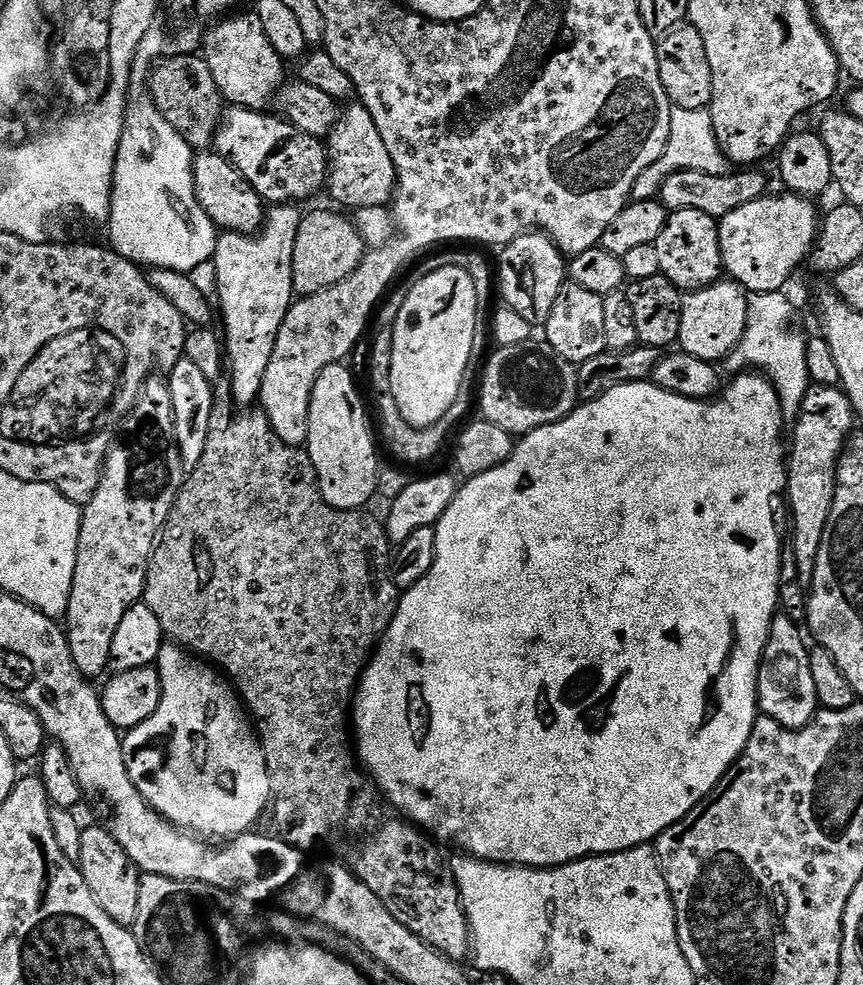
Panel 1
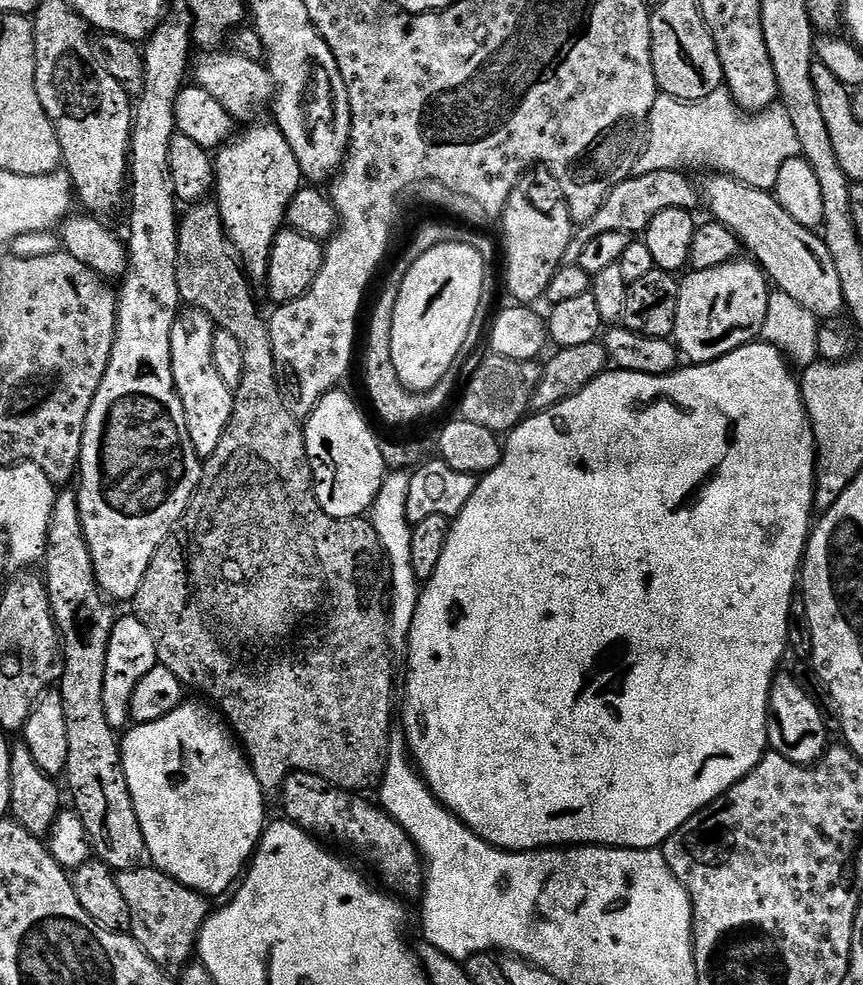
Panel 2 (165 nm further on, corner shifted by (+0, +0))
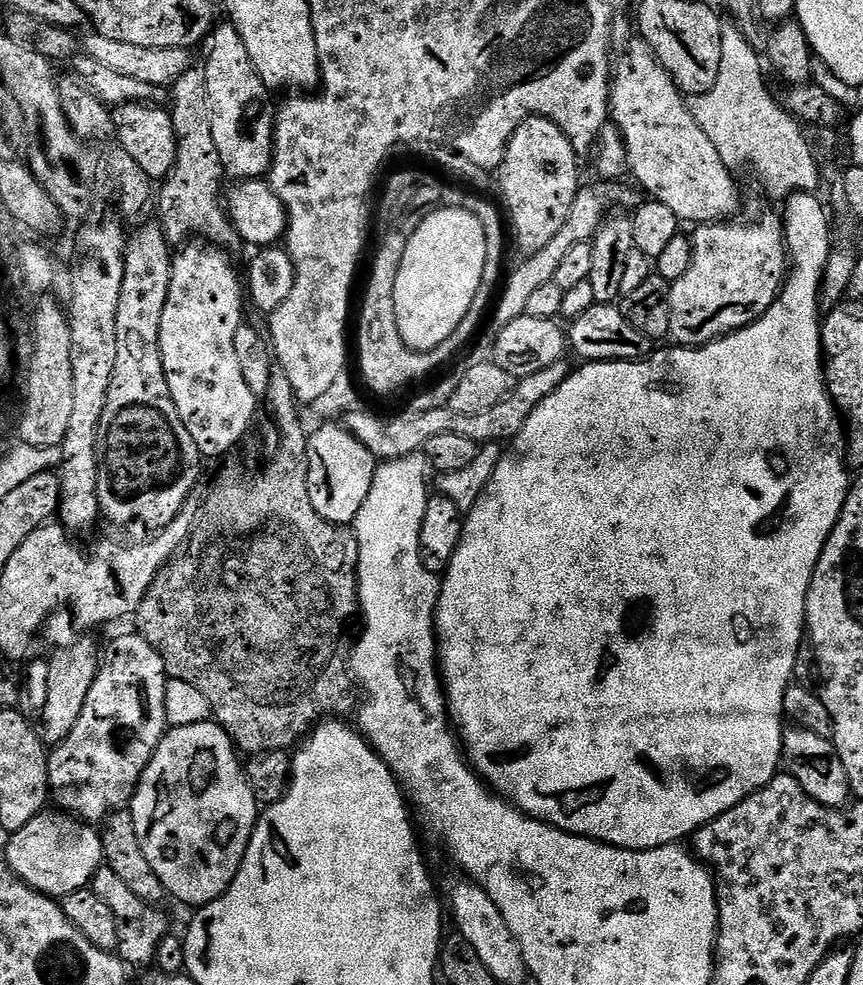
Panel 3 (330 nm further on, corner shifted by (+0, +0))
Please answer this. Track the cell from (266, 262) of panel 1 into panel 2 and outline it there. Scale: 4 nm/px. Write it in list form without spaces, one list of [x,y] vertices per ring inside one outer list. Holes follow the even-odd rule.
[[[256,122],[244,133],[233,135],[214,156],[214,203],[222,214],[224,229],[228,241],[236,247],[236,252],[253,282],[267,281],[270,270],[270,254],[276,241],[276,235],[285,227],[288,219],[288,207],[294,202],[294,194],[302,187],[302,173],[298,158],[294,158],[294,150],[290,150],[290,142],[277,128],[275,123]]]

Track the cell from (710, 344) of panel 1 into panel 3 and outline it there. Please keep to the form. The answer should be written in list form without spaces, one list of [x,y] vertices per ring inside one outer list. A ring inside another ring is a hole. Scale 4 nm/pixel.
[[[768,212],[760,224],[736,224],[737,222],[717,222],[701,224],[691,233],[692,261],[682,278],[671,283],[670,294],[670,336],[677,345],[699,346],[718,340],[729,332],[736,332],[748,324],[753,324],[780,295],[786,279],[786,269],[790,256],[786,251],[784,221],[779,215]]]

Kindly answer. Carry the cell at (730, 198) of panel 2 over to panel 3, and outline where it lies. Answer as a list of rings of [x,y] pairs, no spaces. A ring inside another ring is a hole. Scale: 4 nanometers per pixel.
[[[642,38],[635,39],[636,40],[629,42],[628,53],[626,53],[621,60],[618,60],[618,63],[615,65],[611,82],[612,98],[610,102],[610,120],[613,125],[616,125],[616,127],[620,129],[623,145],[628,156],[628,166],[631,178],[633,177],[637,180],[635,183],[639,185],[641,189],[644,187],[645,190],[649,192],[647,195],[651,197],[651,199],[662,202],[662,206],[670,206],[670,210],[674,210],[674,214],[682,222],[688,223],[689,220],[689,222],[692,223],[692,226],[699,226],[701,224],[715,224],[717,222],[731,221],[733,217],[735,217],[732,215],[740,208],[740,188],[736,185],[736,176],[734,175],[734,172],[723,164],[722,158],[719,157],[714,142],[710,142],[710,138],[703,132],[702,126],[695,120],[691,107],[686,103],[685,93],[680,91],[679,86],[672,80],[671,74],[660,65],[659,60],[657,60],[655,54],[652,53],[651,46]]]

